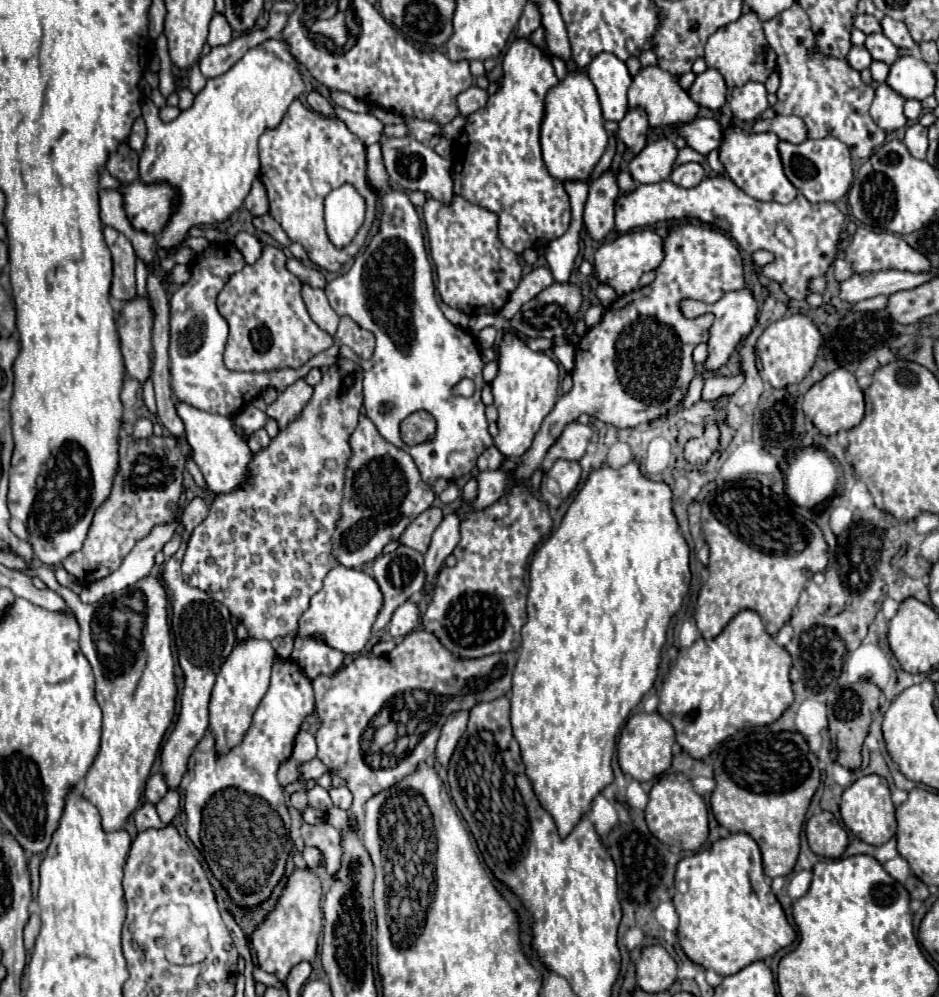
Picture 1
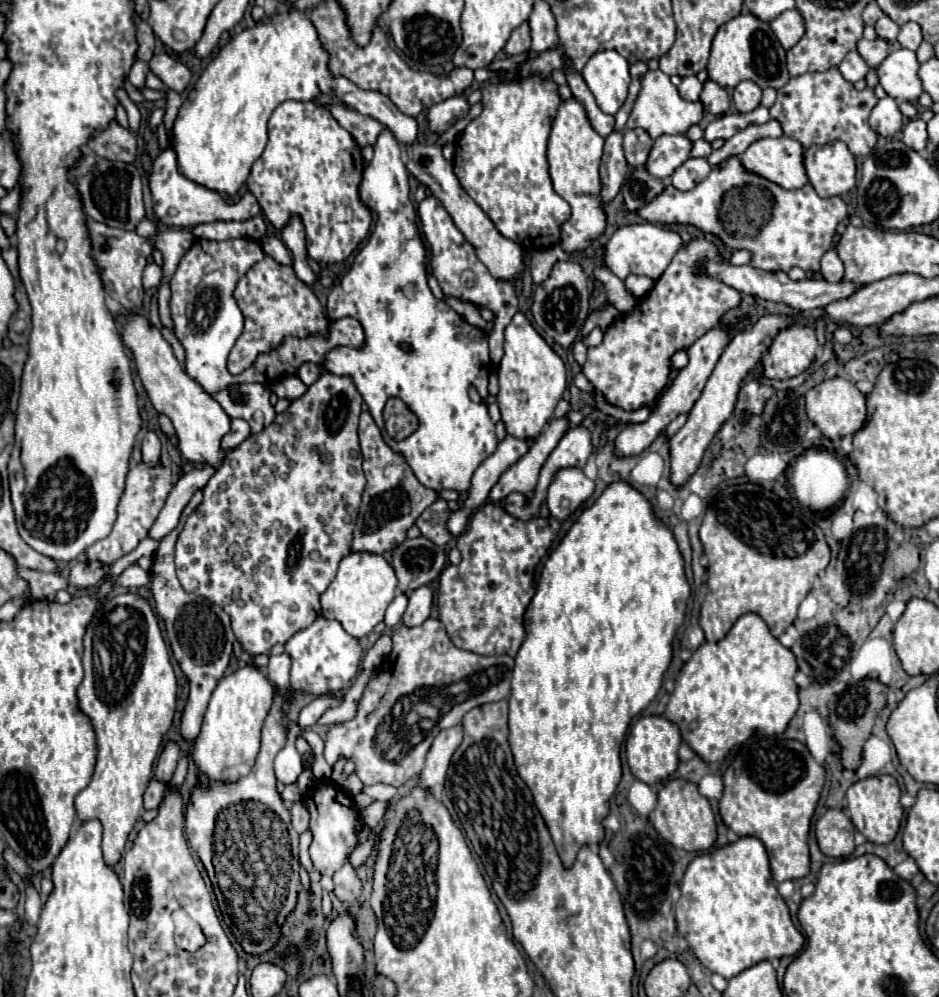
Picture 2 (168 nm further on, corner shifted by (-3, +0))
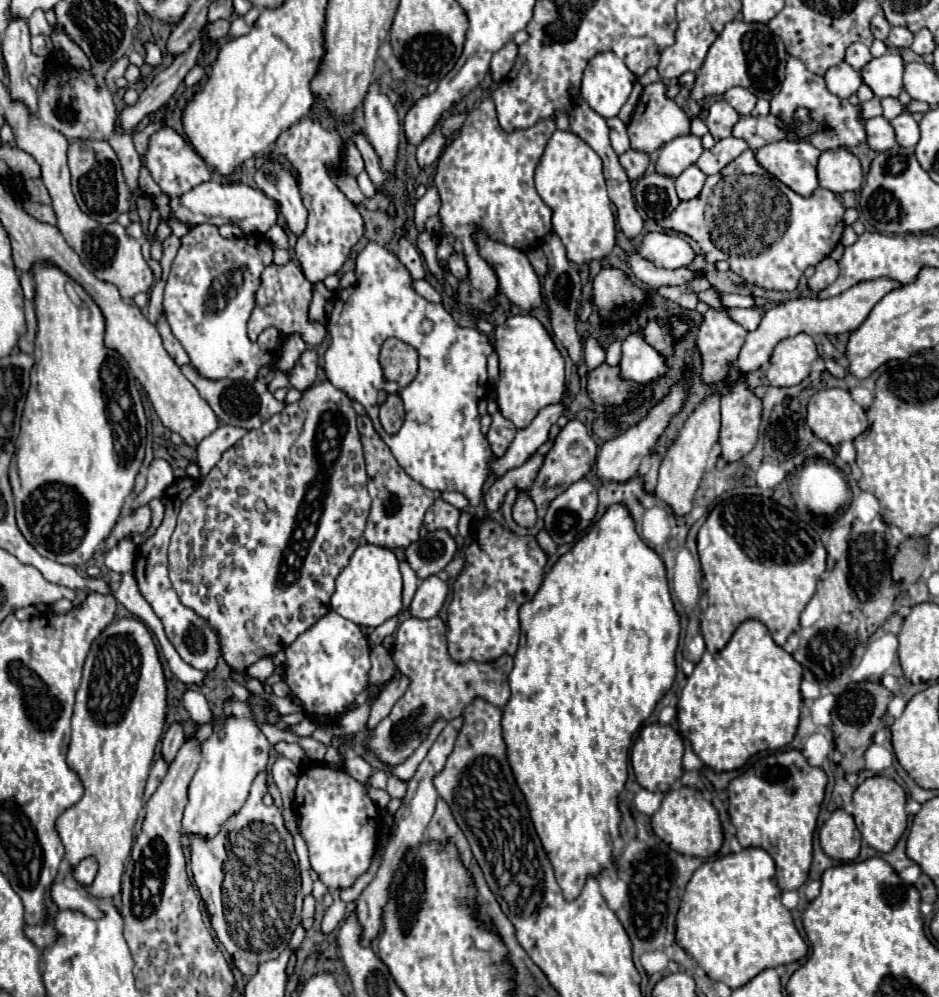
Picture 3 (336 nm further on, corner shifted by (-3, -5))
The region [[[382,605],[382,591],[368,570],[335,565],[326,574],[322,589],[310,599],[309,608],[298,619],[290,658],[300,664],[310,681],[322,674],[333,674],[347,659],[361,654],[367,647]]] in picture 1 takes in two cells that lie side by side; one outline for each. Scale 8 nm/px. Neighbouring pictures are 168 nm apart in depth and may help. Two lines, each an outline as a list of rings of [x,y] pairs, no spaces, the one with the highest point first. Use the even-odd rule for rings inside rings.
[[[335,565],[326,574],[322,589],[310,599],[309,608],[298,619],[296,635],[299,638],[320,639],[333,650],[342,652],[347,659],[353,658],[367,647],[382,605],[382,591],[368,570]]]
[[[294,634],[294,649],[290,658],[300,664],[310,681],[322,674],[330,675],[339,670],[347,658],[342,652],[333,650],[320,639],[299,638]]]

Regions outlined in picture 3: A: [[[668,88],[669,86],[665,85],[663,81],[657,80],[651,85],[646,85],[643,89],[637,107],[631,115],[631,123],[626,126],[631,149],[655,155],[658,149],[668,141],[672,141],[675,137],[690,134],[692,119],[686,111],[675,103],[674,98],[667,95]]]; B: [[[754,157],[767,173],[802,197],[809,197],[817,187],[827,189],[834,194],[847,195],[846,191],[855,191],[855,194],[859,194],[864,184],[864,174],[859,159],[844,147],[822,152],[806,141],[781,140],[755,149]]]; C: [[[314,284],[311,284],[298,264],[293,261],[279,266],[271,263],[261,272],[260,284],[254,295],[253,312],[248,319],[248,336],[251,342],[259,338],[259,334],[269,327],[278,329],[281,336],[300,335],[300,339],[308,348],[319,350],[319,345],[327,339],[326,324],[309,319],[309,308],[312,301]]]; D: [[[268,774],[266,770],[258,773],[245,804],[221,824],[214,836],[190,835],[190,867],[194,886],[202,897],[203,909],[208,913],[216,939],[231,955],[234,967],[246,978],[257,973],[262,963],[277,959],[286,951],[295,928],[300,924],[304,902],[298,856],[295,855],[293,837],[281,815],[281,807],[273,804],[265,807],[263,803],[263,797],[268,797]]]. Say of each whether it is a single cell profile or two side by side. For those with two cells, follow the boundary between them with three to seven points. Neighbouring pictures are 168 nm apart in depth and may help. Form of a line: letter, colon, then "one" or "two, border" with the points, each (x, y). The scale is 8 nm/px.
A: one
B: two, border (822, 152), (818, 156), (815, 168), (819, 186)
C: one
D: one

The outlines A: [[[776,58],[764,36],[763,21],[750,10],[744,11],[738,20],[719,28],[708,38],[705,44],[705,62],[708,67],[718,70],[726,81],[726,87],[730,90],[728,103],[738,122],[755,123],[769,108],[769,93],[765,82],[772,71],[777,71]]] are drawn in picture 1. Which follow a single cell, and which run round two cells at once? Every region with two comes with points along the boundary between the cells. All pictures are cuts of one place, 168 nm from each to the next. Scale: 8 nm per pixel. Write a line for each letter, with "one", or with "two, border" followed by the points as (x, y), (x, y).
A: two, border (764, 83), (762, 81), (748, 81), (730, 90)

